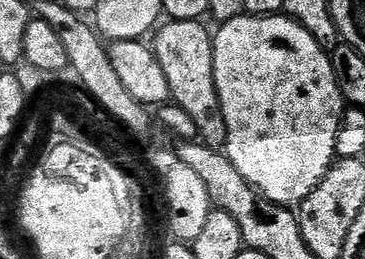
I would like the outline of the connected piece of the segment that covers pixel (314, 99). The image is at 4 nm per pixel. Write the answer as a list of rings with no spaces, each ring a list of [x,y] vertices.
[[[239,16],[217,29],[218,34],[216,30],[213,35],[214,75],[226,125],[224,153],[265,201],[293,207],[324,180],[336,161],[336,132],[342,123],[344,103],[340,88],[336,88],[330,55],[300,24],[285,16]]]

